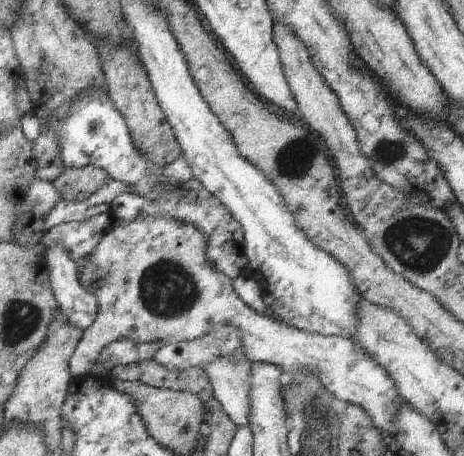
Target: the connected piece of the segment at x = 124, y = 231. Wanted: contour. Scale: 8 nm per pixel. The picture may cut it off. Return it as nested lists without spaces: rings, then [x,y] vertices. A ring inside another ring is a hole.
[[[147,217],[129,223],[122,222],[106,233],[96,248],[75,264],[80,284],[97,300],[98,312],[95,321],[87,328],[69,358],[72,378],[88,375],[97,362],[97,356],[111,342],[131,340],[135,343],[157,343],[160,347],[172,343],[189,341],[204,336],[213,326],[233,325],[240,330],[241,346],[251,363],[261,361],[280,368],[282,372],[296,373],[307,369],[316,376],[322,387],[337,403],[354,404],[368,412],[374,427],[384,437],[396,434],[396,408],[402,400],[391,377],[363,349],[350,338],[332,337],[303,332],[276,321],[272,316],[257,314],[235,294],[233,280],[219,272],[206,256],[205,236],[195,226],[177,219]]]

